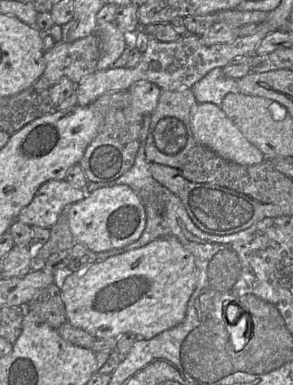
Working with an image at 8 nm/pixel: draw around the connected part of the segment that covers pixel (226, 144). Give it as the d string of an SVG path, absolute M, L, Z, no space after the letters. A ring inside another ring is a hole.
M194 105L191 109L191 127L198 142L228 161L239 165L256 165L266 160L219 105Z

